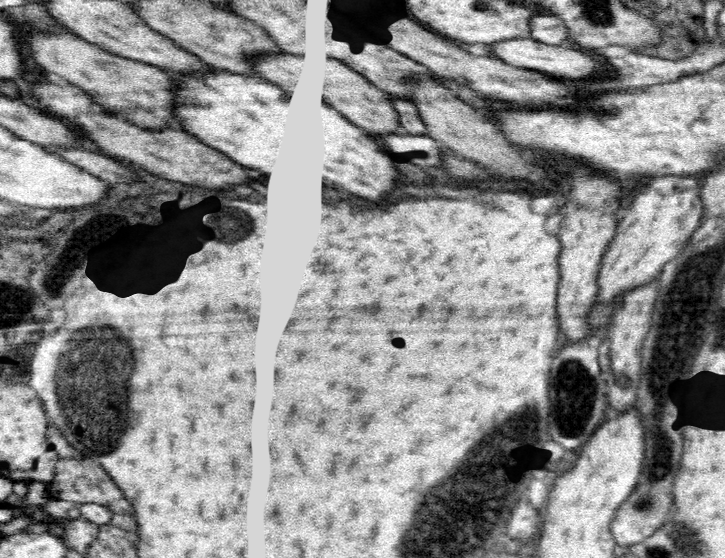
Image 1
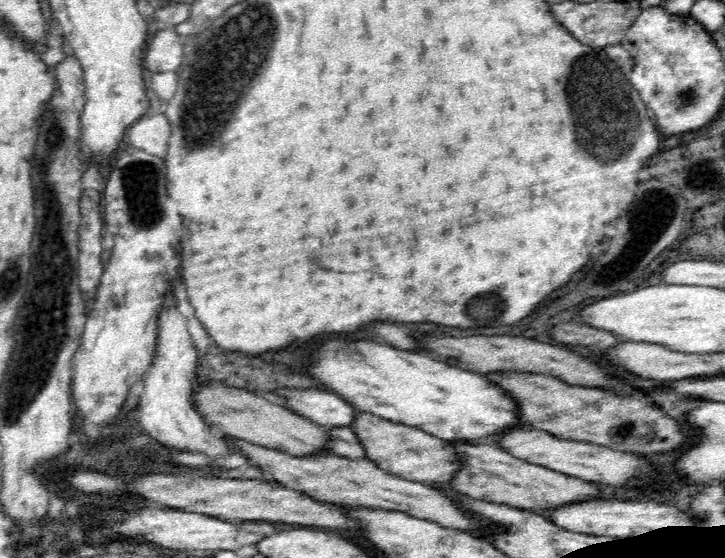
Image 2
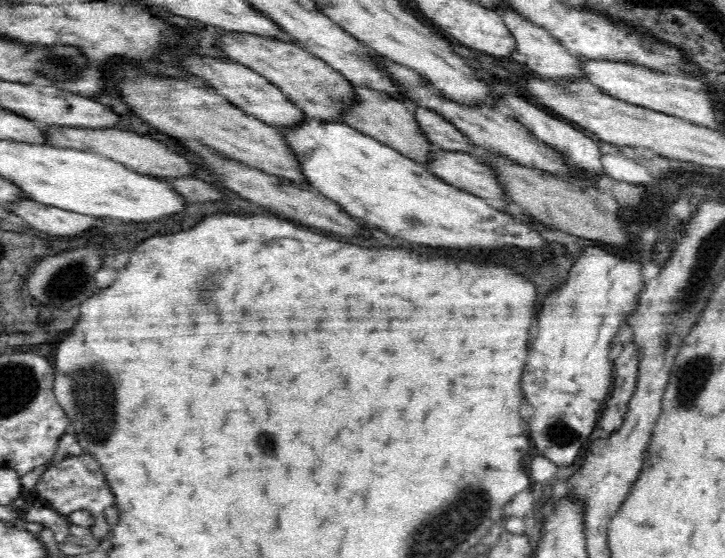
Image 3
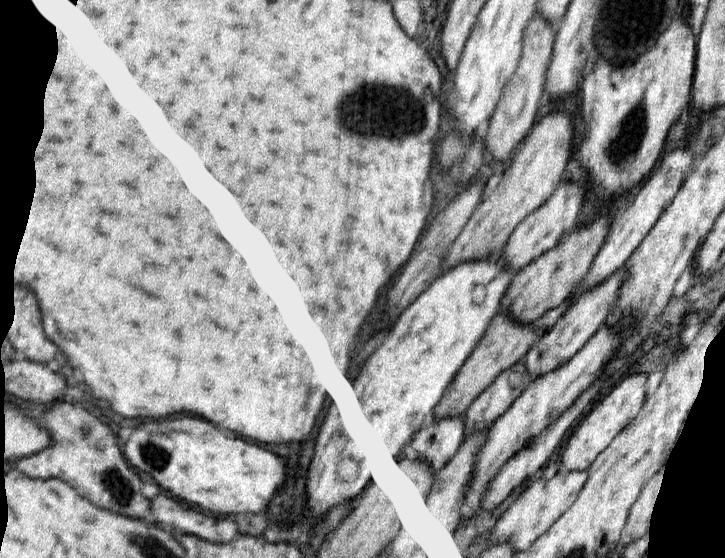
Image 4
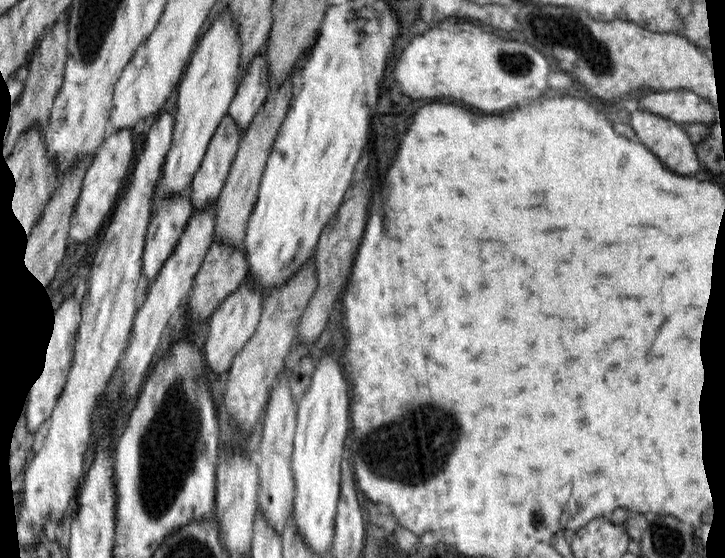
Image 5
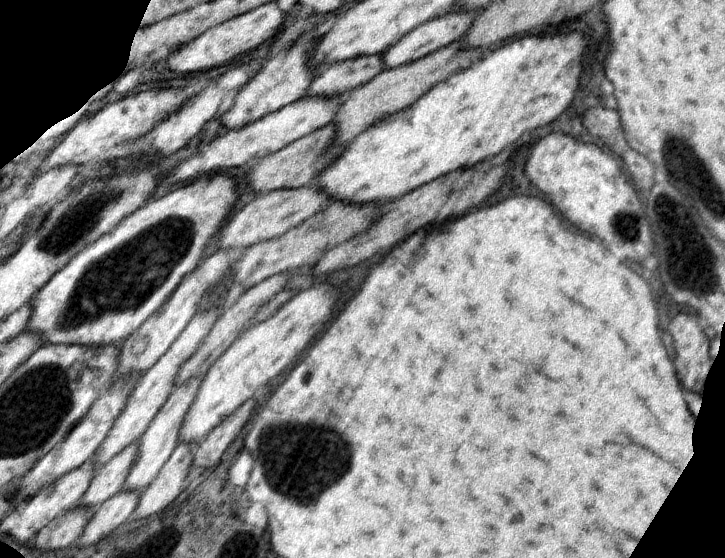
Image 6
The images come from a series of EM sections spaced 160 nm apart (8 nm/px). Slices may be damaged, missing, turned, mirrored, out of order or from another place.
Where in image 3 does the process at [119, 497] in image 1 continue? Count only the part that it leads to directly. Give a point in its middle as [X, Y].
[73, 484]

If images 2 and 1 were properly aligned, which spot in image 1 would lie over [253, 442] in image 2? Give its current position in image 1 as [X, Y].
[520, 143]

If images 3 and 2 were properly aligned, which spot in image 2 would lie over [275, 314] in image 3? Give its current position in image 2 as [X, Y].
[441, 227]

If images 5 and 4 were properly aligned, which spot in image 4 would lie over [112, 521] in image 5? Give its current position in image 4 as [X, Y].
[684, 106]

